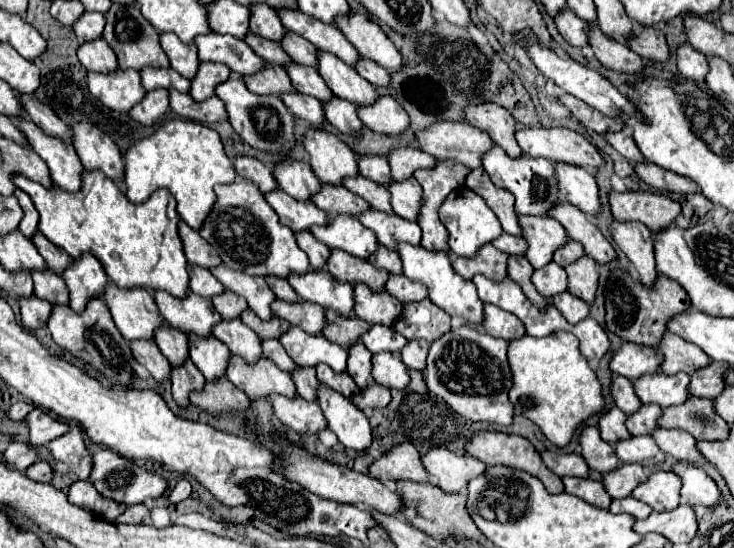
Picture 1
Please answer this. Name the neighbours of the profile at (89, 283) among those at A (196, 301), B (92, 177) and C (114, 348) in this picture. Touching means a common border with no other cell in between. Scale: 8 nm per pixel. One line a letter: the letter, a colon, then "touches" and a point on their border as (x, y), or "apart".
A: apart
B: touches (98, 261)
C: touches (85, 305)

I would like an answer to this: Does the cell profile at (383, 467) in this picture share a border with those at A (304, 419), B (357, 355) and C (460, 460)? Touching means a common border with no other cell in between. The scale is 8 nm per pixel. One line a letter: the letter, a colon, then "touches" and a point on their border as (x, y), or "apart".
A: apart
B: apart
C: touches (424, 468)

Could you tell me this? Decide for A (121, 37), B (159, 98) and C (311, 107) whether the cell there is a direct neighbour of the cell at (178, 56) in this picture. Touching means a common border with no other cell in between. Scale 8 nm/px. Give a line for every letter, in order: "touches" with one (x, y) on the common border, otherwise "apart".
A: touches (163, 50)
B: apart
C: apart

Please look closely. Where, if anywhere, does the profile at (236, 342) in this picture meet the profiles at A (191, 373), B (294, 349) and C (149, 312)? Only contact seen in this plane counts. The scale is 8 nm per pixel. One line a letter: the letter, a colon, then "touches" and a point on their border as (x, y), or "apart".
A: apart
B: apart
C: apart

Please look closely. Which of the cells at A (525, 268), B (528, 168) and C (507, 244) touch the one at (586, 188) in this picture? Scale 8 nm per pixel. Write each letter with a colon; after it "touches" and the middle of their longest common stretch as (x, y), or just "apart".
A: apart
B: touches (557, 184)
C: apart

